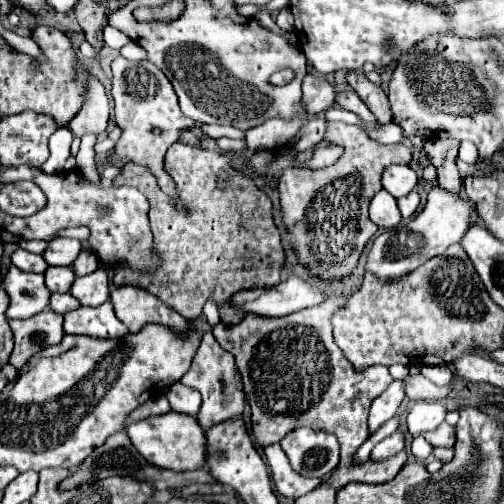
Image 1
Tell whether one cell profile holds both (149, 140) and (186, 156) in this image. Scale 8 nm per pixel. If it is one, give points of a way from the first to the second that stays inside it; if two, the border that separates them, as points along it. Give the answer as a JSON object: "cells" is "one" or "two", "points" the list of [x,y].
{"cells":"two","points":[[166,154],[168,147],[177,142]]}

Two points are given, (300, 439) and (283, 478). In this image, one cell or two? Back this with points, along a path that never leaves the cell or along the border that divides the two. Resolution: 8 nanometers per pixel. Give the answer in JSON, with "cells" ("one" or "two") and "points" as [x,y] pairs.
{"cells":"two","points":[[279,443],[295,472],[309,478],[317,477],[324,479]]}

